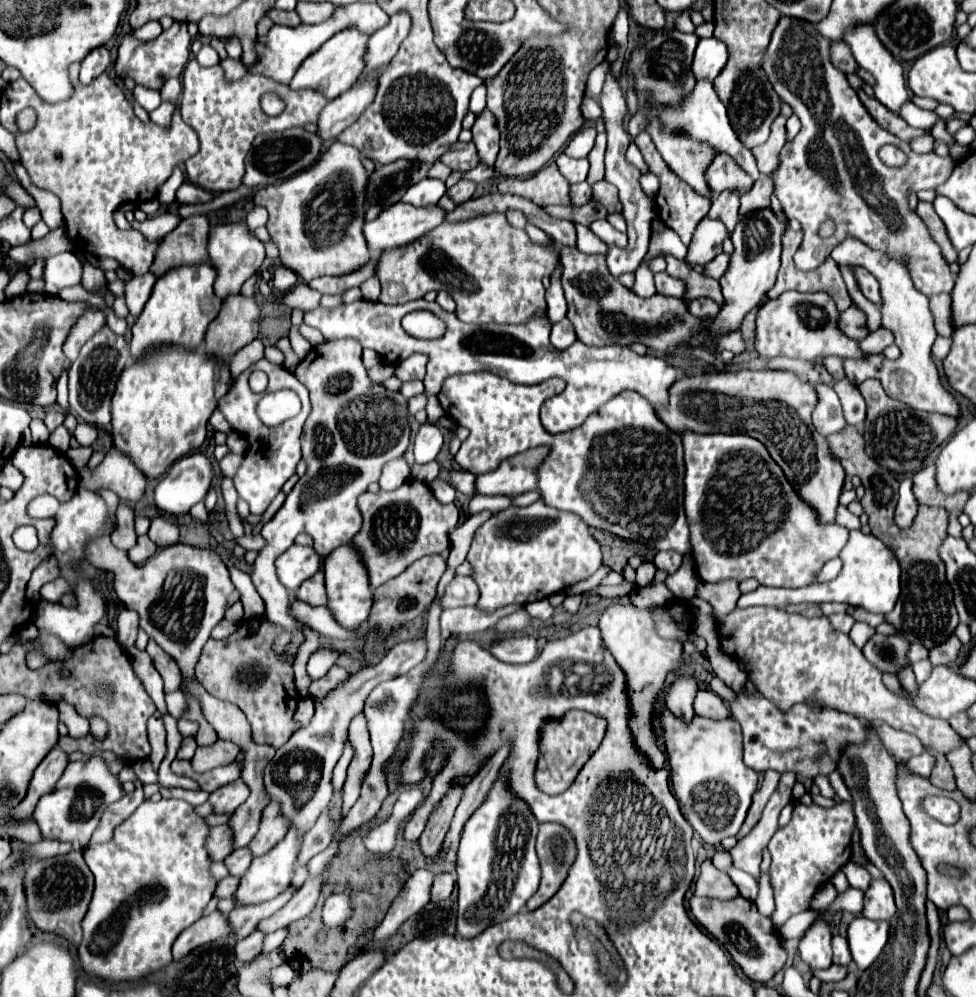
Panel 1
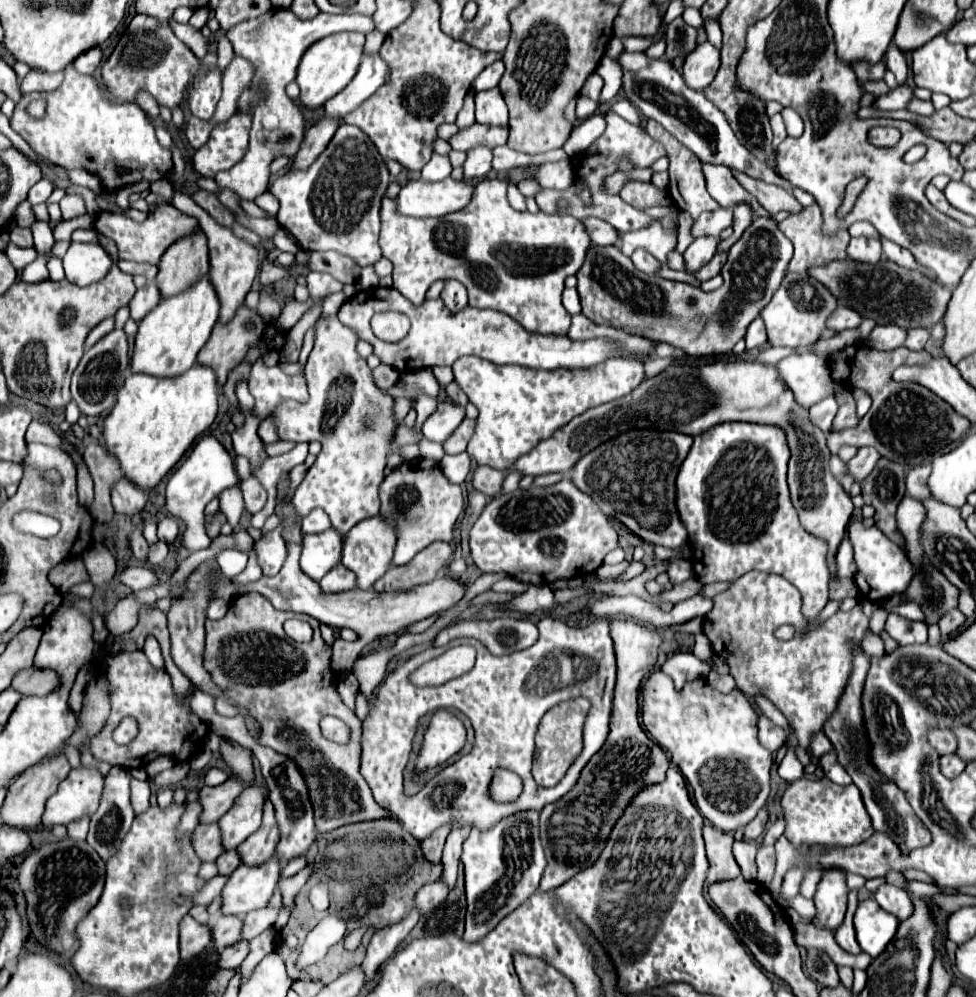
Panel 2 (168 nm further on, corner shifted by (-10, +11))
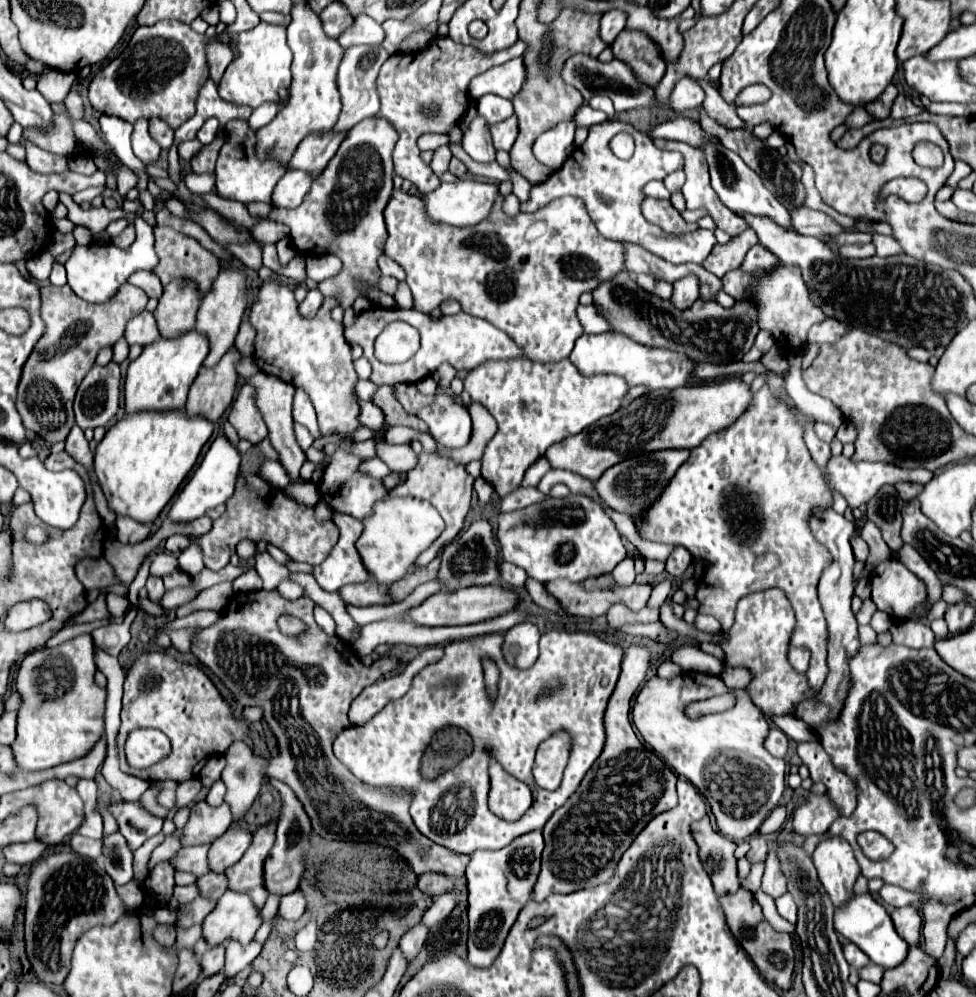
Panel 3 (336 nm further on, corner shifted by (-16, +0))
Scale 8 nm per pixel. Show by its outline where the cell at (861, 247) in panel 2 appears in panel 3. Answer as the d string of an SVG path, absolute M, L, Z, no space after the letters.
M846 244L840 248L844 258L870 258L874 256L874 244Z

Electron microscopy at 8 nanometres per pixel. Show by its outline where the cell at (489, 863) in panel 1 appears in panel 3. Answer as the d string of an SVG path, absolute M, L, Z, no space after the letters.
M534 830L516 838L502 850L476 850L466 868L468 878L468 962L476 968L488 968L500 954L508 930L518 912L532 898L532 888L540 874L540 854L544 848L542 832Z

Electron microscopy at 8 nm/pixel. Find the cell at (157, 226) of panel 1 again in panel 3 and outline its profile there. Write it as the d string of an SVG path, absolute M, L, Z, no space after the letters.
M224 266L212 284L212 290L202 298L202 304L198 308L196 330L208 336L208 346L210 346L210 352L204 360L206 368L216 366L218 360L234 346L234 338L238 334L238 326L242 322L244 310L246 310L246 276L240 268Z

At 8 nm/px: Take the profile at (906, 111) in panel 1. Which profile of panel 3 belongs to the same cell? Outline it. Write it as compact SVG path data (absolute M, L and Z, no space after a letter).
M854 108L852 112L850 112L850 116L848 116L848 120L844 122L844 126L846 128L862 128L864 124L868 124L872 118L870 118L870 114L864 110L864 108Z

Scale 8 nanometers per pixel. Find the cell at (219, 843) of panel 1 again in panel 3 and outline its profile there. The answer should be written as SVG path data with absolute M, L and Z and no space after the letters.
M210 844L182 848L174 858L170 858L170 864L174 870L190 872L194 876L204 876L210 870L208 868L208 848Z

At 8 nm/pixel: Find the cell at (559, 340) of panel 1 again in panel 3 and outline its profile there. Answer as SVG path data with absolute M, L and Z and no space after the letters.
M604 332L604 334L582 334L576 340L576 346L570 354L570 362L584 376L594 374L616 374L628 380L628 386L646 386L648 390L668 388L676 390L688 382L692 376L692 368L696 362L688 360L688 356L680 356L680 352L668 352L668 348L648 348L644 344L636 344L632 338L620 332Z

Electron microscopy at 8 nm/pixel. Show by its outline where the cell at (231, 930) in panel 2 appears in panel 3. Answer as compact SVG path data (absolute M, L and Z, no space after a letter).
M224 946L208 948L204 956L200 958L200 966L202 966L204 976L214 976L216 972L220 972L224 966Z

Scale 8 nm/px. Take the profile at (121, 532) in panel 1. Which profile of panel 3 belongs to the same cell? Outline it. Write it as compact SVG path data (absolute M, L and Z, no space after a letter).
M150 576L148 582L146 582L146 590L148 590L150 602L154 602L154 604L160 604L160 600L162 600L162 596L164 596L164 592L166 592L162 580L160 580L160 578L152 578L152 576Z

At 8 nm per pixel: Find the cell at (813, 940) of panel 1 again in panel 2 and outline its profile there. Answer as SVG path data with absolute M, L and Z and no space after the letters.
M840 869L826 871L814 895L818 927L836 931L842 925L846 913L846 897L848 897L846 873Z

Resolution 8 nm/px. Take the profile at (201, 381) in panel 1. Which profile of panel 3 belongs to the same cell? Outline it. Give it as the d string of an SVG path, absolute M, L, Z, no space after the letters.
M184 410L136 412L116 422L94 452L94 474L106 496L108 508L140 524L154 522L194 468L212 432L212 422L200 416L190 418Z

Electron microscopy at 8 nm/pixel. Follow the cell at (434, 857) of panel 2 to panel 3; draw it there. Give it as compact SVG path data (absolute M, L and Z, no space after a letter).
M426 872L418 878L418 888L428 896L440 896L444 892L450 892L452 886L454 886L454 880L438 872Z

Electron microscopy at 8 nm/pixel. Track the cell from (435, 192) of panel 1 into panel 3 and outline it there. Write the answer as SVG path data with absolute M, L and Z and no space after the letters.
M440 146L434 150L434 156L432 156L432 162L430 162L430 168L434 170L434 174L442 174L448 170L448 162L452 158L452 152L448 146Z

